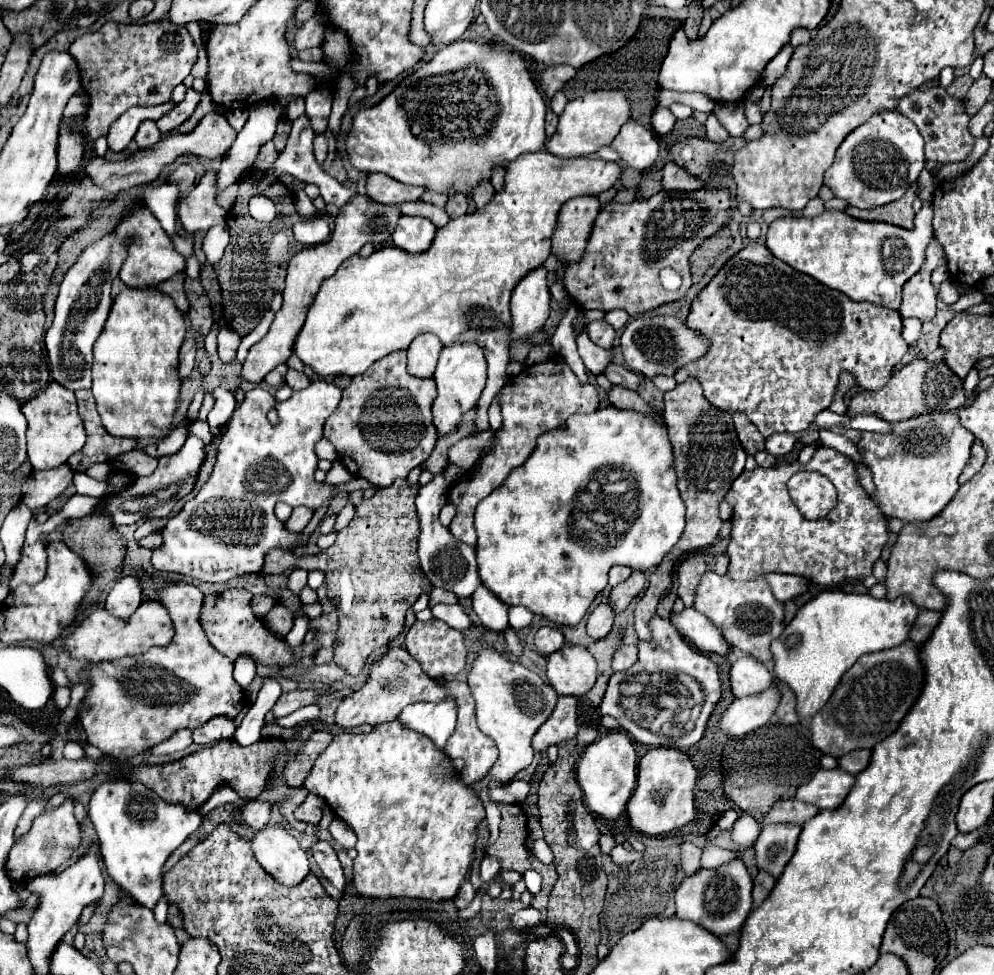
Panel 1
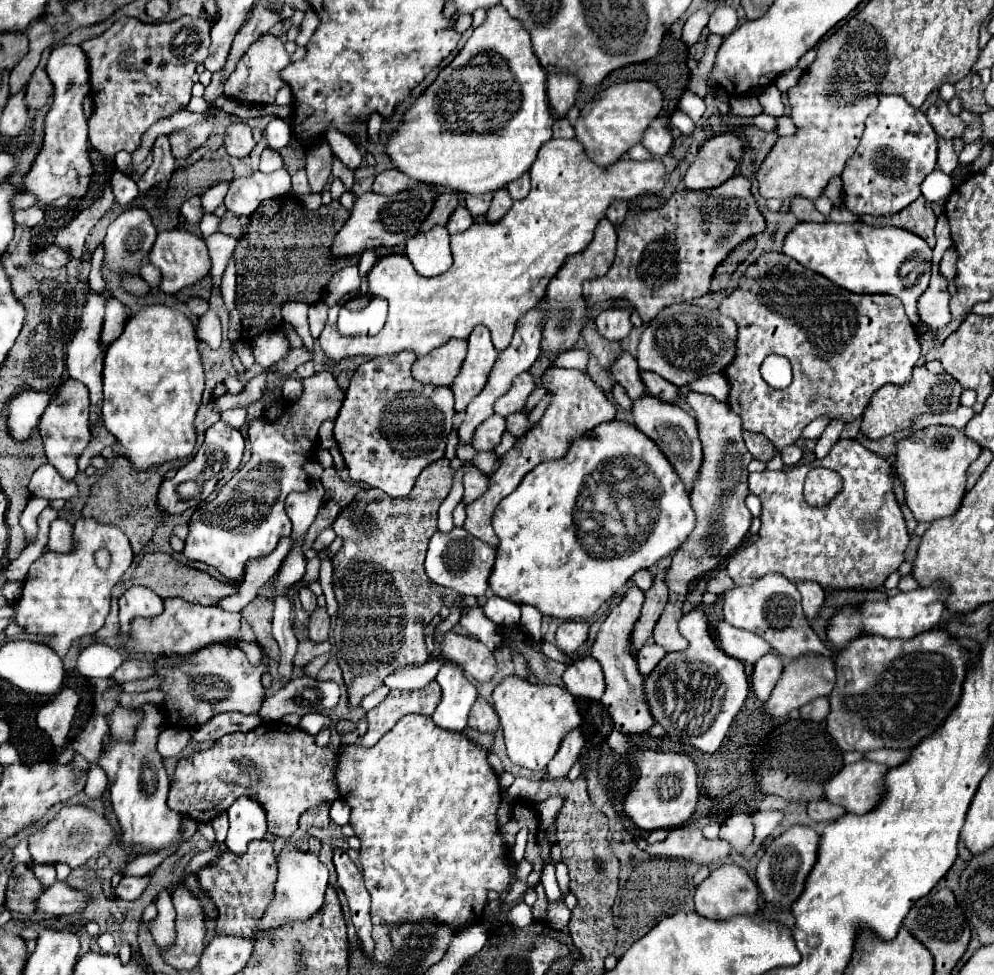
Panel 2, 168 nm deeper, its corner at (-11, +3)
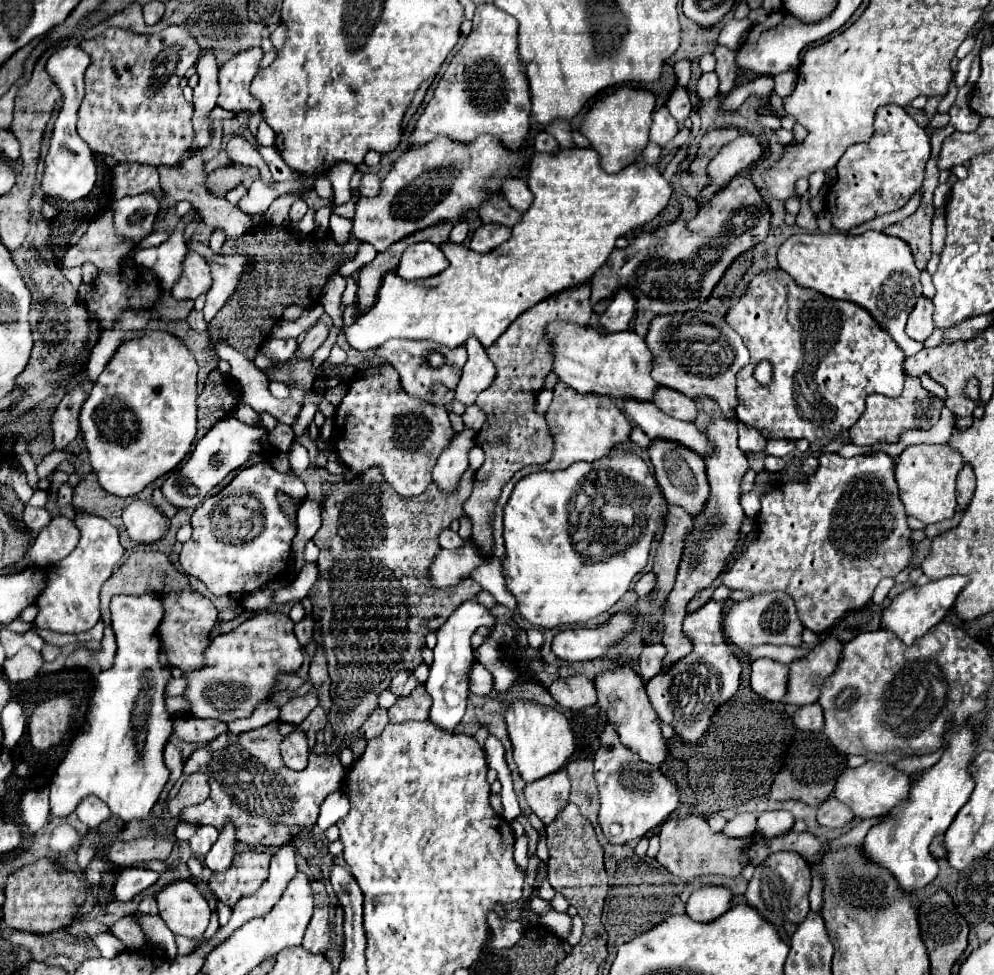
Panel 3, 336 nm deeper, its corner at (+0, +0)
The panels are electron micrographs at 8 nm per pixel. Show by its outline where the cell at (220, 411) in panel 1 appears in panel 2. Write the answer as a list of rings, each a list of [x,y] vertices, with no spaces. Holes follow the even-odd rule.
[[[214,423],[208,431],[206,431],[206,439],[202,443],[202,447],[198,449],[198,453],[176,471],[174,479],[164,481],[158,493],[158,507],[164,513],[170,515],[178,515],[184,513],[186,509],[192,507],[200,507],[206,503],[206,499],[210,497],[210,493],[214,491],[216,483],[226,475],[238,469],[242,455],[244,455],[244,447],[246,447],[246,439],[240,433],[240,429],[230,427],[228,423]]]

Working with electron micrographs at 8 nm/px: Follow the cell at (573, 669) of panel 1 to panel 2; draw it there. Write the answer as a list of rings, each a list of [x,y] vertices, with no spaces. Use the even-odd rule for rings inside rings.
[[[584,657],[572,665],[562,675],[564,687],[574,697],[586,697],[600,701],[604,693],[604,675],[600,669],[600,663],[594,657]]]

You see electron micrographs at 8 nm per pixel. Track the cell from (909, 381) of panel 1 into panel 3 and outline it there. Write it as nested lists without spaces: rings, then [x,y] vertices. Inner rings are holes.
[[[907,376],[905,378],[905,388],[903,388],[901,396],[897,396],[897,398],[889,398],[889,396],[883,396],[883,394],[867,396],[867,410],[855,422],[855,426],[849,430],[851,442],[859,444],[859,446],[875,444],[875,442],[881,442],[881,440],[897,442],[899,434],[905,432],[905,430],[911,430],[911,428],[931,428],[939,420],[941,410],[943,410],[943,400],[937,398],[935,394],[927,392],[925,388],[921,388],[919,378]]]

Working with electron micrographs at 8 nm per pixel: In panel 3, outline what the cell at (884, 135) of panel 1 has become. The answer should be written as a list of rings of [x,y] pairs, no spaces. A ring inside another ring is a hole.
[[[885,104],[877,108],[875,132],[867,144],[853,144],[837,162],[837,182],[831,188],[831,204],[827,204],[833,226],[847,232],[867,220],[899,210],[911,194],[921,188],[925,178],[925,162],[929,160],[929,134],[901,106]]]

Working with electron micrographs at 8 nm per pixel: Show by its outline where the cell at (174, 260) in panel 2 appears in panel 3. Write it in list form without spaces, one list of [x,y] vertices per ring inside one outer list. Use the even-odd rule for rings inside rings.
[[[187,252],[185,260],[183,260],[181,276],[175,282],[175,286],[171,288],[173,298],[195,300],[201,292],[205,292],[209,288],[211,288],[211,276],[209,276],[209,266],[207,266],[205,258],[195,252]]]

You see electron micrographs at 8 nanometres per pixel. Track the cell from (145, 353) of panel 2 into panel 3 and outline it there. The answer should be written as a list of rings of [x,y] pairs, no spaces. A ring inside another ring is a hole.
[[[153,330],[149,336],[141,336],[141,338],[133,338],[123,342],[113,358],[109,360],[109,364],[105,366],[105,370],[99,374],[99,378],[93,382],[93,390],[89,394],[89,398],[85,400],[83,408],[81,408],[81,416],[79,416],[79,424],[83,430],[83,438],[85,438],[85,446],[89,452],[89,462],[93,466],[93,470],[97,472],[99,484],[109,492],[109,494],[117,494],[117,496],[133,496],[137,492],[141,492],[147,484],[151,484],[153,480],[157,480],[159,476],[163,476],[165,472],[173,470],[191,450],[191,444],[195,440],[195,432],[197,432],[197,362],[193,358],[193,354],[189,352],[189,348],[185,346],[185,342],[181,338],[177,338],[175,334],[167,332],[167,330]]]

